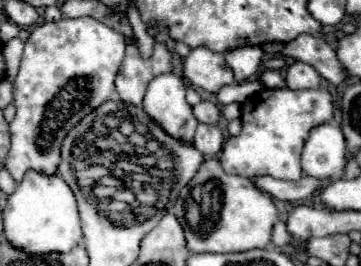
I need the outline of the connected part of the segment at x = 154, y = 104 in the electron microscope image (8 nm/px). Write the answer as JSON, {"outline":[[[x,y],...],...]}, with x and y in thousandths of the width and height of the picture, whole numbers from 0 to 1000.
{"outline":[[[482,278],[432,286],[404,338],[393,414],[476,519],[537,534],[543,444],[510,368],[510,308]]]}

